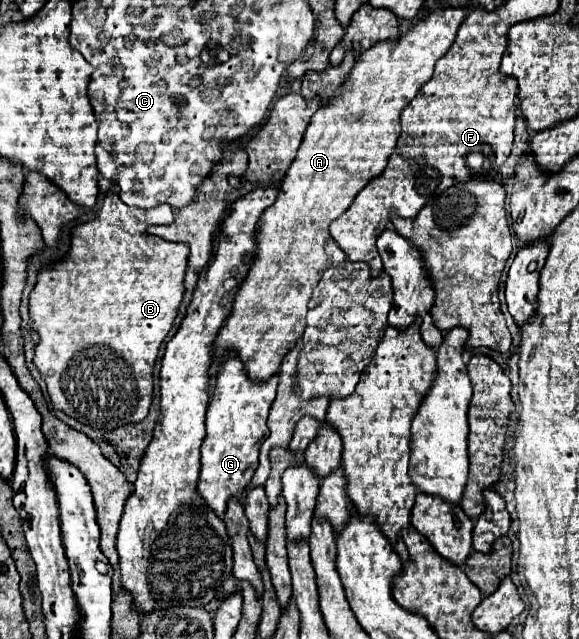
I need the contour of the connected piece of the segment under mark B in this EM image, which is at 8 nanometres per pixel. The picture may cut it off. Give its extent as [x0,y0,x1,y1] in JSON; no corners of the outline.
[29,184,189,430]

